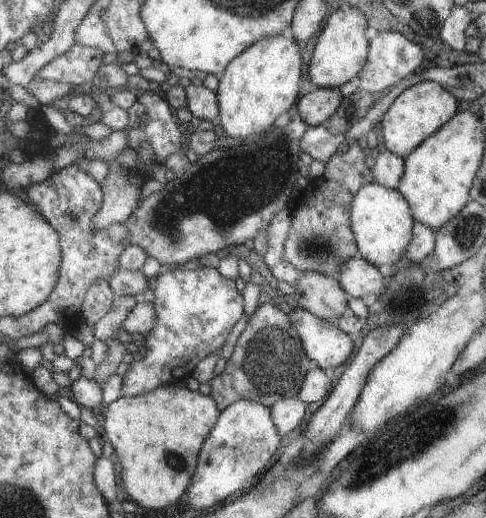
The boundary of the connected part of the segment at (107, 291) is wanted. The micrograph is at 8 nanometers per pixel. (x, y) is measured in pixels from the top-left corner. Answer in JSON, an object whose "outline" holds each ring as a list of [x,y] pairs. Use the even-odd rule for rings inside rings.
{"outline":[[[111,279],[98,280],[86,297],[82,317],[95,327],[112,310],[115,297]]]}

